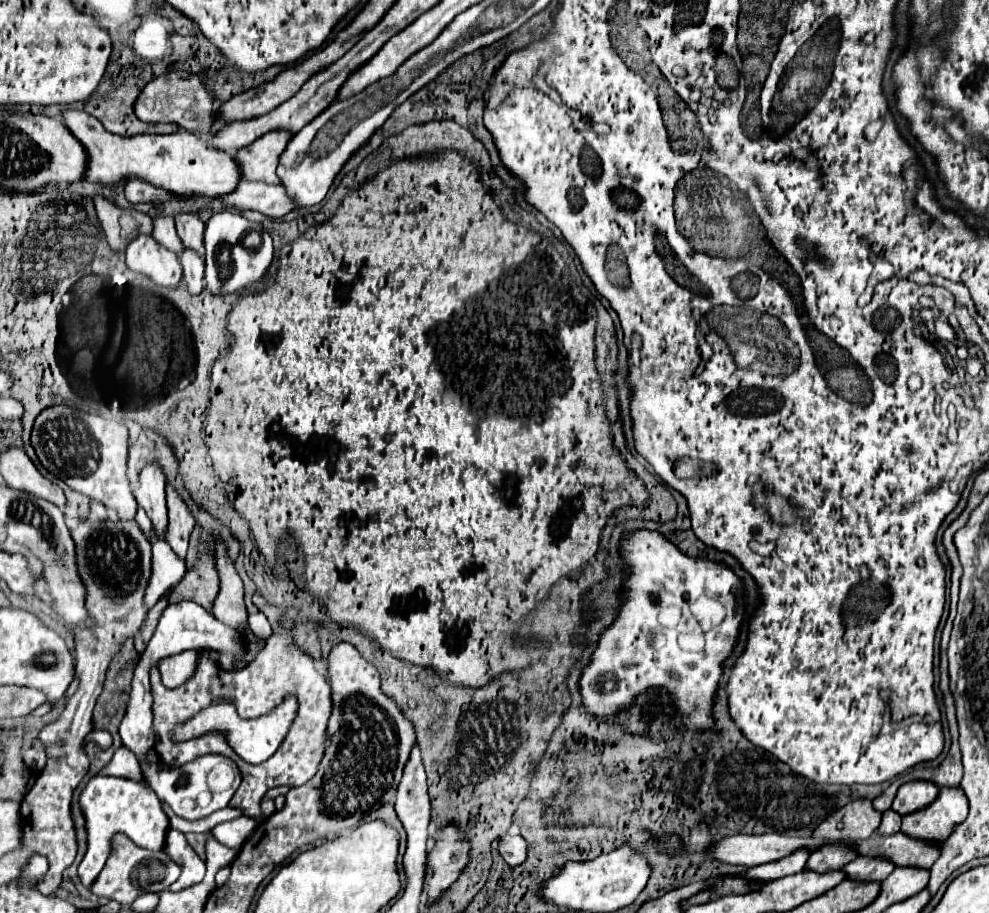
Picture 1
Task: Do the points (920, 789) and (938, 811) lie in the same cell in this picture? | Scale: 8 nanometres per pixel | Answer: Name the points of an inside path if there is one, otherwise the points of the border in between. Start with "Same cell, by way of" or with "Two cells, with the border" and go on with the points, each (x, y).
Two cells, with the border (902, 816), (918, 812), (918, 809), (926, 808), (930, 803), (933, 803), (938, 796), (939, 788)

